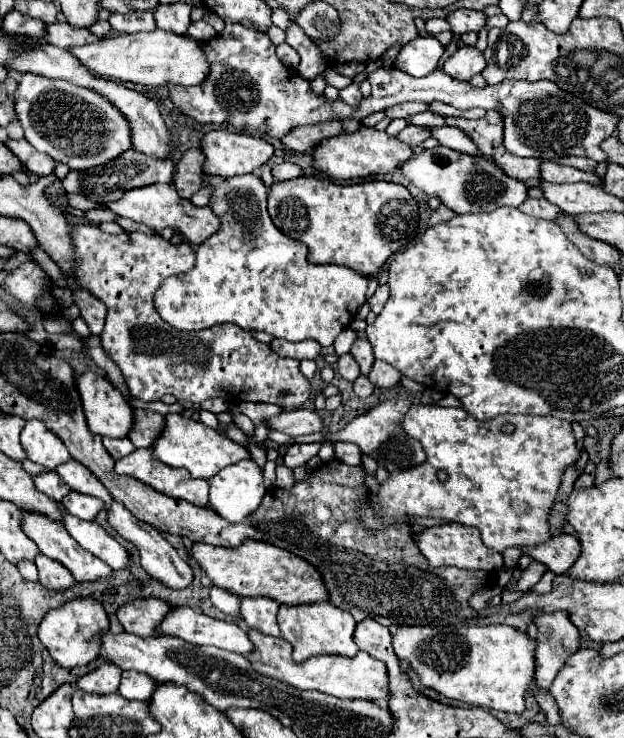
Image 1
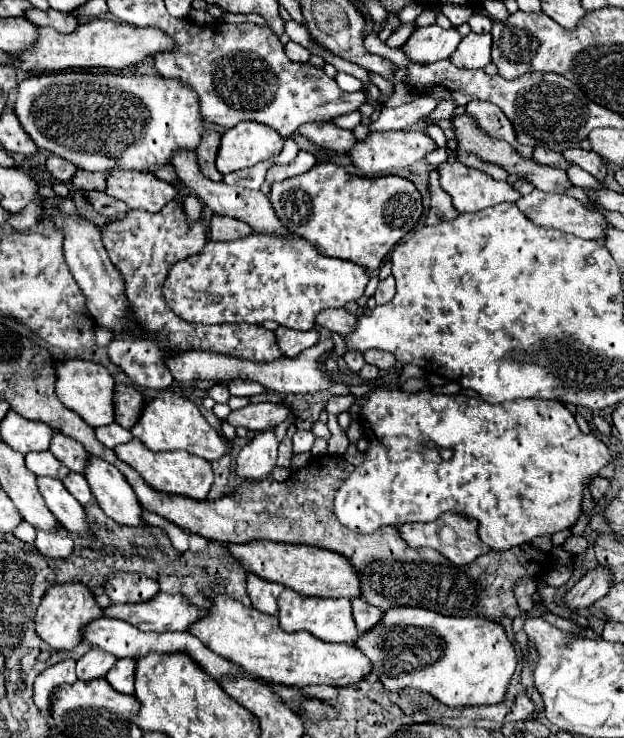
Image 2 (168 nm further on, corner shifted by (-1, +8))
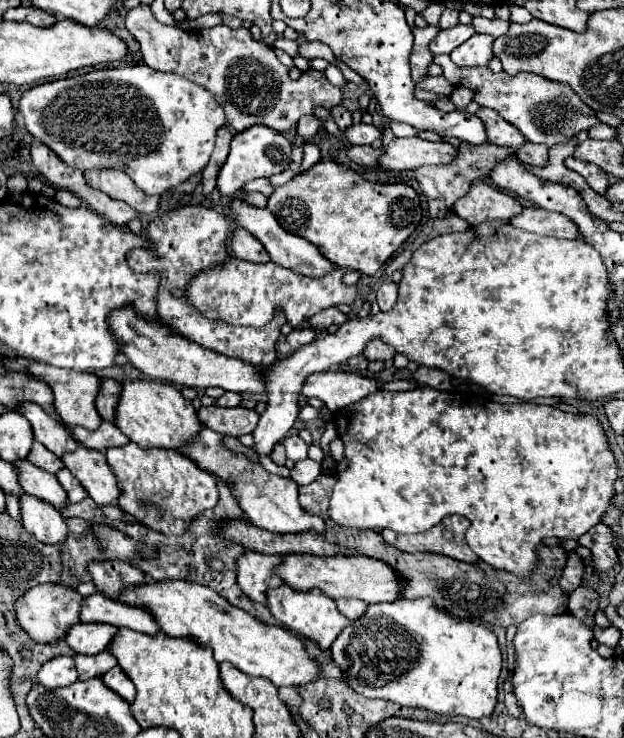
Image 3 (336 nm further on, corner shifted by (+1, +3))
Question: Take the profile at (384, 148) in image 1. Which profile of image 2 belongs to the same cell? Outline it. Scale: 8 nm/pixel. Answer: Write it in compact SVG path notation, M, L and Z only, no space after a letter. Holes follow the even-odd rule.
M386 130L370 132L364 140L358 140L354 148L348 150L352 166L356 166L364 176L378 176L392 168L408 168L410 164L422 160L428 152L436 148L434 140L418 130Z

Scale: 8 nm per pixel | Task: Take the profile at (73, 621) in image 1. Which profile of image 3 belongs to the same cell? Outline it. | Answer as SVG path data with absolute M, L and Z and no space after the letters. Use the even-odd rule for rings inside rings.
M38 585L28 589L22 599L16 599L14 609L16 609L16 619L20 627L38 643L56 643L62 639L74 623L80 623L80 605L82 605L82 595L70 587L62 585Z

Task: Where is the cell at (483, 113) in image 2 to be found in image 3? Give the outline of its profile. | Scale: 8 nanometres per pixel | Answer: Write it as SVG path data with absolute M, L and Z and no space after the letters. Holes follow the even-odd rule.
M494 125L486 129L486 135L488 135L488 141L490 143L504 145L504 147L512 147L514 151L526 141L524 137L518 137L518 131L516 129L498 129Z

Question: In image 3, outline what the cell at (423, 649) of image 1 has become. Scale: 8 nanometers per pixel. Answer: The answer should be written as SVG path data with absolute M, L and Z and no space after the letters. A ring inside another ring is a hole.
M428 597L368 605L360 619L344 627L330 651L336 665L344 671L344 681L348 681L348 687L364 697L386 699L406 707L422 707L438 715L464 715L472 719L488 717L494 711L498 677L502 669L502 655L496 635L484 625L448 617L438 611Z

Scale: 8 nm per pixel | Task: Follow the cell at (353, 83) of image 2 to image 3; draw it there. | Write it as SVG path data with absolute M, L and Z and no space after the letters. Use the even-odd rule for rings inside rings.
M328 65L328 67L324 69L324 77L326 77L332 85L336 85L336 87L344 87L344 85L346 85L346 79L344 79L342 71L340 71L338 67L334 67L334 65Z

